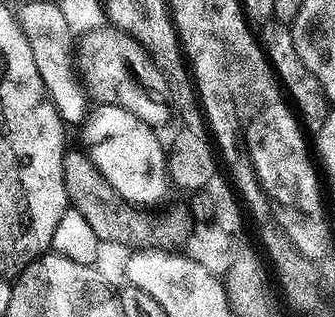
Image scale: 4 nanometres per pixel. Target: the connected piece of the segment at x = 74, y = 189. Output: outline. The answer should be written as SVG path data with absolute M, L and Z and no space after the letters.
M68 150L64 154L63 180L69 206L85 216L85 222L91 226L93 233L97 233L100 244L116 243L119 247L131 247L127 249L147 249L152 246L151 238L159 242L156 244L169 245L165 243L182 244L190 236L193 219L186 206L171 207L164 215L150 215L147 212L150 210L127 203L111 188L109 181L101 177L82 150Z

